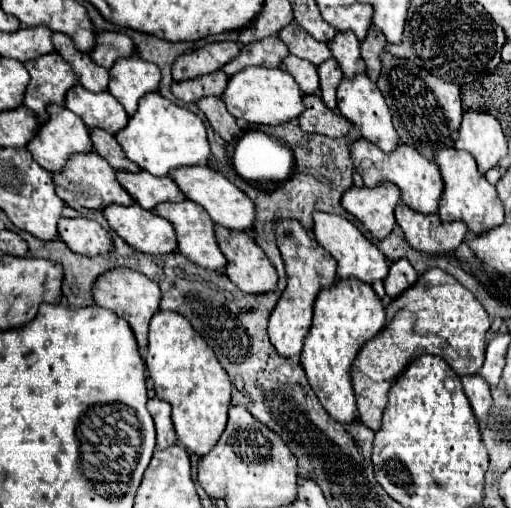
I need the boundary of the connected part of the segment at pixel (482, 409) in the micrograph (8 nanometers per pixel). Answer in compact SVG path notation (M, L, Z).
M475 374L475 376L463 376L461 378L465 394L471 402L473 414L477 420L483 420L483 416L489 416L493 410L493 398L491 398L491 390L487 386L487 382Z

